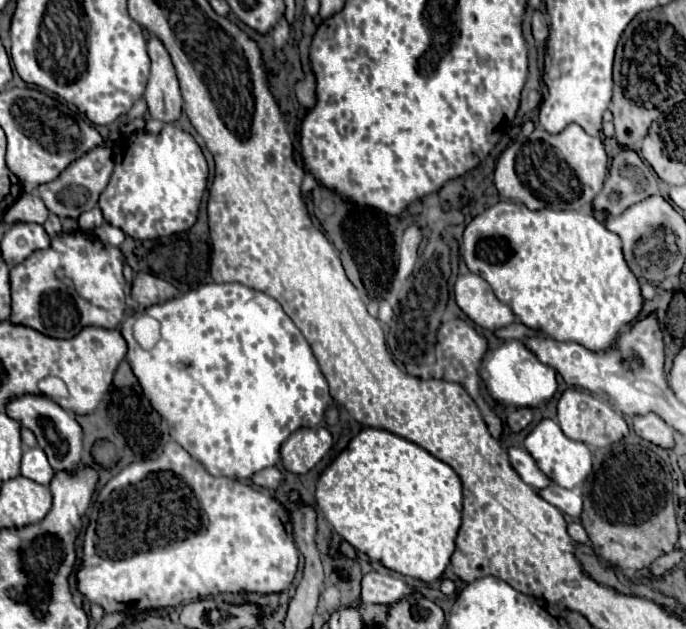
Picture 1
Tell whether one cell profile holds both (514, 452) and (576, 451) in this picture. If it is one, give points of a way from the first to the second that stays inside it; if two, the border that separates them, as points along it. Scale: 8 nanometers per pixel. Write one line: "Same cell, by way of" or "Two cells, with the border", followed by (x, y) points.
Two cells, with the border (524, 447), (529, 453), (532, 453), (539, 469), (552, 478), (552, 483)

